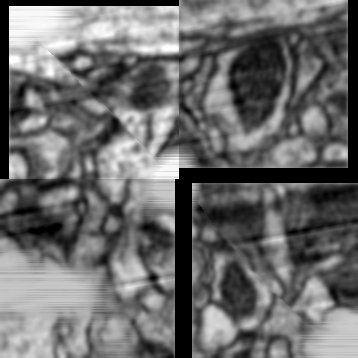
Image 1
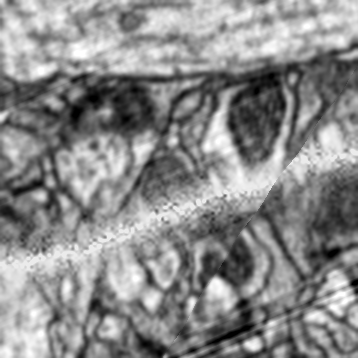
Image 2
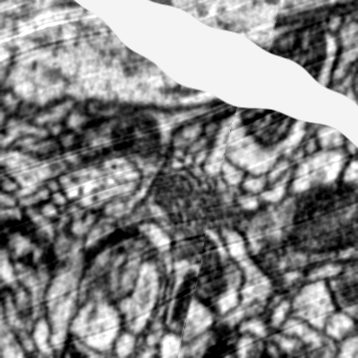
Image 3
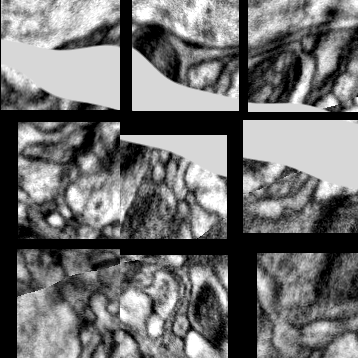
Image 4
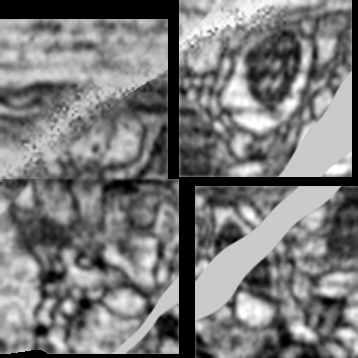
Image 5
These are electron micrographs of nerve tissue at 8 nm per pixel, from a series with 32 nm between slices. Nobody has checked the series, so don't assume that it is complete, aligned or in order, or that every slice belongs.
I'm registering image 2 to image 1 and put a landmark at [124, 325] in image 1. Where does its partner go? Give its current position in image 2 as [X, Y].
[121, 321]

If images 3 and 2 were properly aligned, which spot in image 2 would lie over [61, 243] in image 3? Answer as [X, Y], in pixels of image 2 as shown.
[54, 231]

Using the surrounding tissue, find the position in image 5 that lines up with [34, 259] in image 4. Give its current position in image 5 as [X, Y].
[43, 186]

